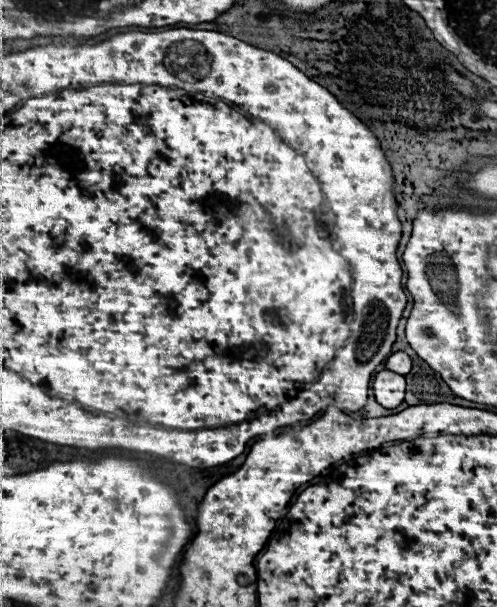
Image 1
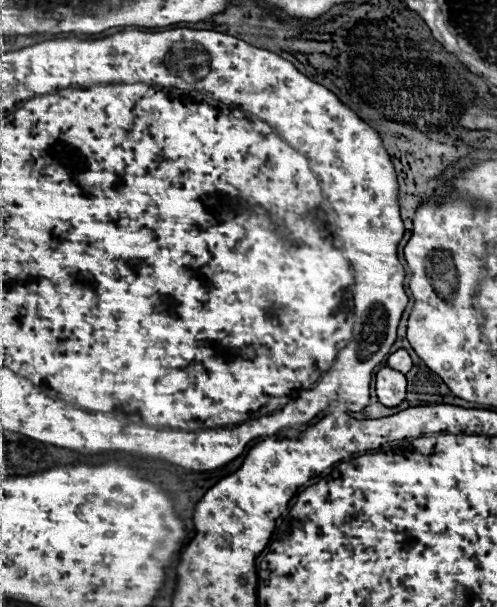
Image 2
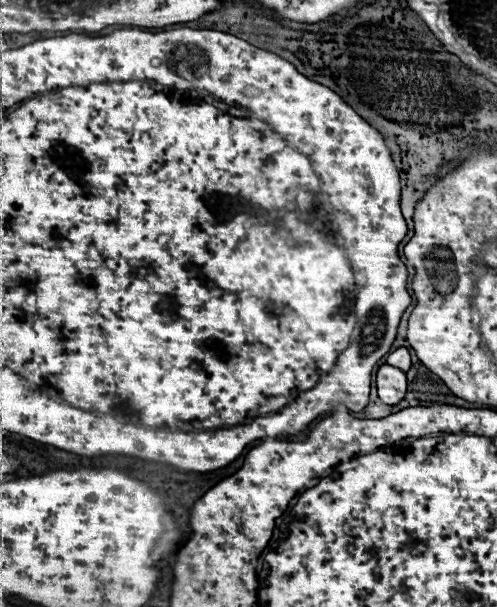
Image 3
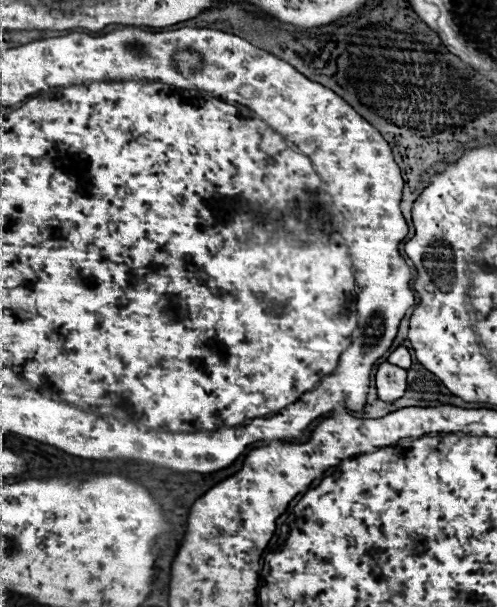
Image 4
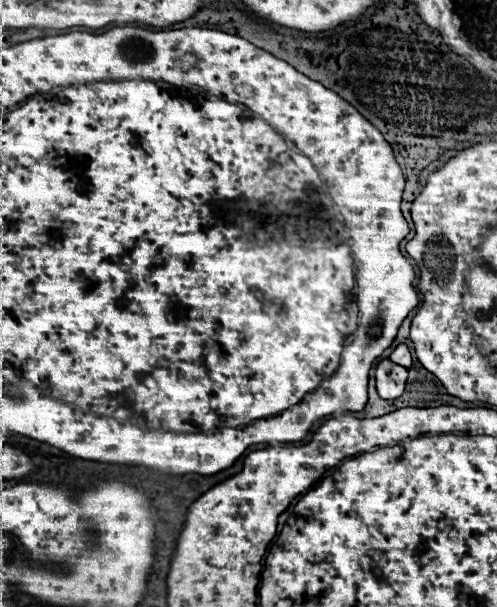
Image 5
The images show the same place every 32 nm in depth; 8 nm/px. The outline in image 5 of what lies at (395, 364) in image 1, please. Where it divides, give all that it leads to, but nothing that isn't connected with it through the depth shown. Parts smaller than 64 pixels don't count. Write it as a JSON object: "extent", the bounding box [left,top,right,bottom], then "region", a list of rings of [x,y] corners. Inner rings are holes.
{"extent":[390,344,412,368],"region":[[[400,344],[400,346],[396,346],[396,350],[390,354],[390,360],[392,360],[392,362],[396,362],[398,366],[410,368],[410,364],[412,364],[412,356],[410,356],[410,350],[408,350],[408,346],[406,346],[406,344]]]}

